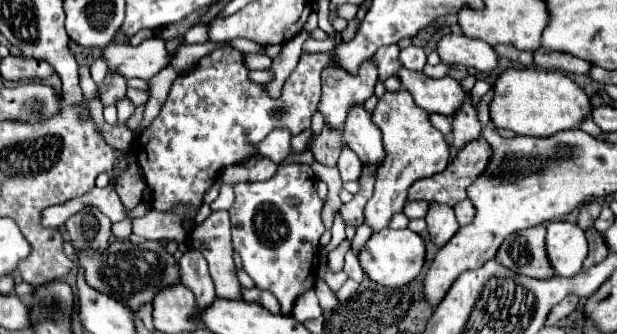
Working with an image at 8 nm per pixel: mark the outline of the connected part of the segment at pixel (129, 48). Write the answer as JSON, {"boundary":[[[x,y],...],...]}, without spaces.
{"boundary":[[[153,37],[137,47],[129,43],[111,43],[109,47],[101,49],[101,59],[107,63],[109,71],[119,73],[125,79],[139,77],[149,81],[169,63],[169,53],[165,51],[163,39]]]}

